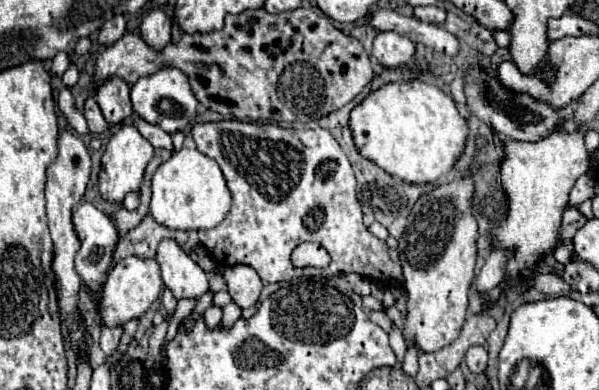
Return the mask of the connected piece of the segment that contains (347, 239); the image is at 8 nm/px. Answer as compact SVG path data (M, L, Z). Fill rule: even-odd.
M224 120L194 126L192 138L204 156L218 162L232 192L232 208L228 216L210 230L198 230L200 242L220 266L252 266L262 278L262 282L284 282L300 276L334 276L338 270L346 274L356 272L376 282L386 282L392 278L402 280L400 264L388 258L386 242L372 236L362 224L362 210L356 198L354 172L346 154L330 136L330 132L326 132L324 128L284 130L272 124ZM302 242L320 242L330 254L332 262L326 268L296 268L290 256L292 250Z

